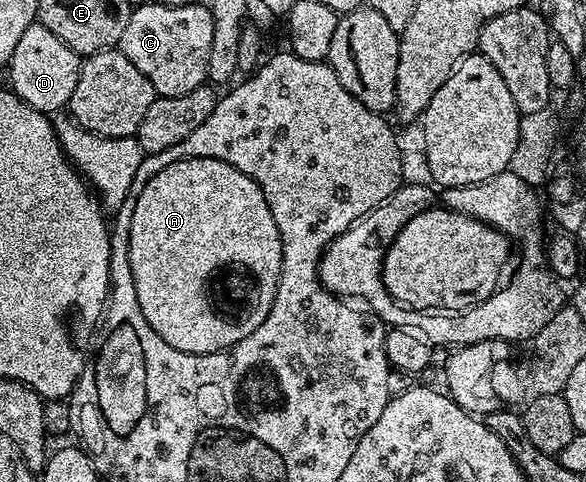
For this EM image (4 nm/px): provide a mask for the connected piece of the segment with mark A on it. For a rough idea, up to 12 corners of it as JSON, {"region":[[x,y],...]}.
{"region":[[185,157],[133,198],[152,331],[229,351],[272,307],[258,184]]}

